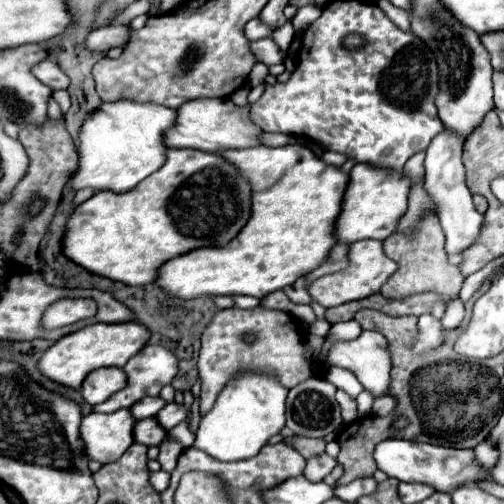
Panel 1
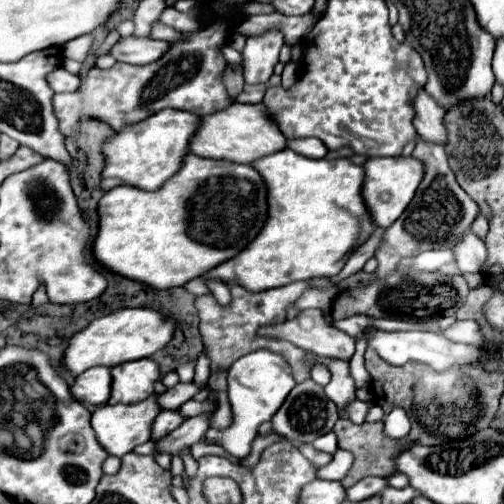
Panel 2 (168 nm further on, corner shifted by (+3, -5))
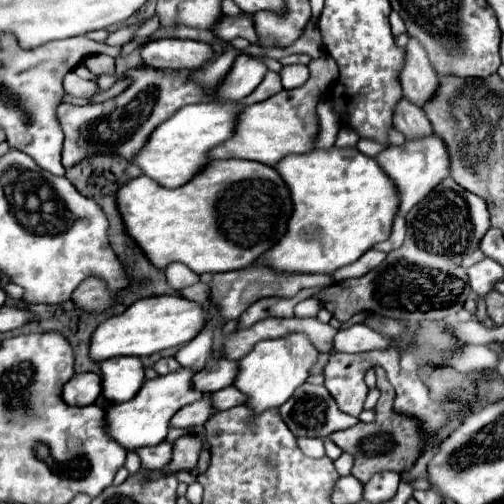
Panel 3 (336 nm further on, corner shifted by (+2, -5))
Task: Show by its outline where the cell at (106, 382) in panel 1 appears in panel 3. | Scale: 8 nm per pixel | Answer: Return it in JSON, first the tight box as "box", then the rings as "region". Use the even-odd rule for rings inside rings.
{"box":[62,371,102,405],"region":[[[86,371],[76,373],[62,389],[62,399],[68,405],[92,405],[102,393],[102,377],[98,373]]]}

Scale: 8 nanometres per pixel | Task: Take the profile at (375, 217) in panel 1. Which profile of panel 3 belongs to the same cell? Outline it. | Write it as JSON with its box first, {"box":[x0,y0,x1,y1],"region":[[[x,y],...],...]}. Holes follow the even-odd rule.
{"box":[376,135,450,215],"region":[[[436,135],[418,141],[406,141],[402,147],[392,145],[384,149],[380,155],[376,155],[376,161],[384,169],[384,173],[394,181],[396,191],[400,191],[398,215],[406,215],[420,199],[424,199],[424,195],[428,195],[450,173],[446,145],[442,143],[442,139],[438,141]]]}

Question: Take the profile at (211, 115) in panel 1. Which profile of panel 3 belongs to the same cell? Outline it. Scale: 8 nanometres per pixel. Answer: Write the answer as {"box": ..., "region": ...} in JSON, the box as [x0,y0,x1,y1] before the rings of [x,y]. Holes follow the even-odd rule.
{"box":[210,55,339,165],"region":[[[322,55],[314,61],[310,61],[312,65],[312,73],[310,79],[296,89],[290,91],[280,91],[276,95],[272,95],[270,99],[262,101],[262,103],[254,103],[244,107],[242,113],[238,113],[238,121],[234,127],[234,135],[230,139],[226,139],[226,143],[220,143],[218,147],[214,147],[214,151],[210,151],[212,159],[248,159],[248,161],[258,161],[258,163],[266,163],[266,165],[274,165],[278,163],[278,159],[282,159],[284,155],[290,153],[308,153],[312,151],[312,141],[314,135],[318,131],[318,117],[316,117],[316,103],[320,101],[322,91],[326,91],[332,83],[339,77],[339,69],[330,55]]]}

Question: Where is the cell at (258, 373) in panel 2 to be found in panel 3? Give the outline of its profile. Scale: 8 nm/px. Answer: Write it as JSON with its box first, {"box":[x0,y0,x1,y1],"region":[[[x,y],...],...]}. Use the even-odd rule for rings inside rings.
{"box":[234,333,318,415],"region":[[[296,333],[282,339],[262,341],[238,361],[240,371],[234,379],[234,387],[238,387],[238,391],[248,397],[244,405],[250,407],[256,415],[270,407],[280,407],[308,379],[308,369],[316,363],[316,357],[318,349],[306,339],[306,335]]]}

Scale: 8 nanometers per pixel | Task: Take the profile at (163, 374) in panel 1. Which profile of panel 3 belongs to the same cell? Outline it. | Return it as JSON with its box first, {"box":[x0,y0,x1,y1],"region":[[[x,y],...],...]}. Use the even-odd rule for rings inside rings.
{"box":[100,357,144,403],"region":[[[114,357],[100,363],[104,397],[112,403],[130,401],[144,383],[144,365],[138,357]]]}

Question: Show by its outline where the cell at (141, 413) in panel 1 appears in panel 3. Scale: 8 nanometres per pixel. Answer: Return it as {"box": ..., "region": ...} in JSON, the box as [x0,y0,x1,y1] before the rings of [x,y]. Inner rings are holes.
{"box":[192,359,238,393],"region":[[[210,359],[210,363],[206,363],[206,369],[194,375],[192,387],[202,393],[214,393],[232,385],[236,373],[238,373],[238,365],[234,361]]]}

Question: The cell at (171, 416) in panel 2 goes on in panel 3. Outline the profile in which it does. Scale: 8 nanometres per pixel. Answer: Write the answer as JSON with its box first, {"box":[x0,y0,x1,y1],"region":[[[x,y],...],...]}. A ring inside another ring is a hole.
{"box":[170,393,214,427],"region":[[[204,393],[204,399],[182,407],[170,421],[170,427],[194,427],[204,425],[208,417],[214,415],[214,409],[210,405],[210,393]]]}

